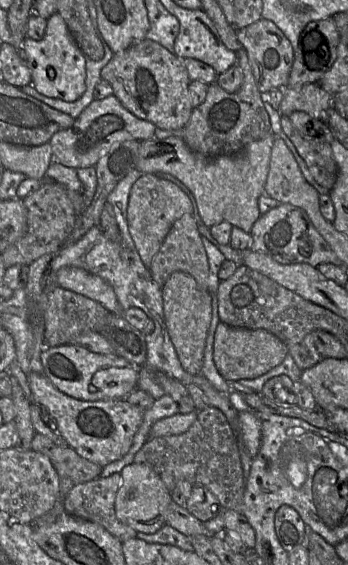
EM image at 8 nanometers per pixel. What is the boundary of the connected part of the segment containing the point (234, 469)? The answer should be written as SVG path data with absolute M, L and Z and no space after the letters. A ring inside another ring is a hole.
M216 407L198 410L191 427L179 435L148 438L134 456L134 462L149 466L171 491L177 482L188 481L192 485L207 488L223 509L242 513L245 477L240 459L240 446L236 430Z

